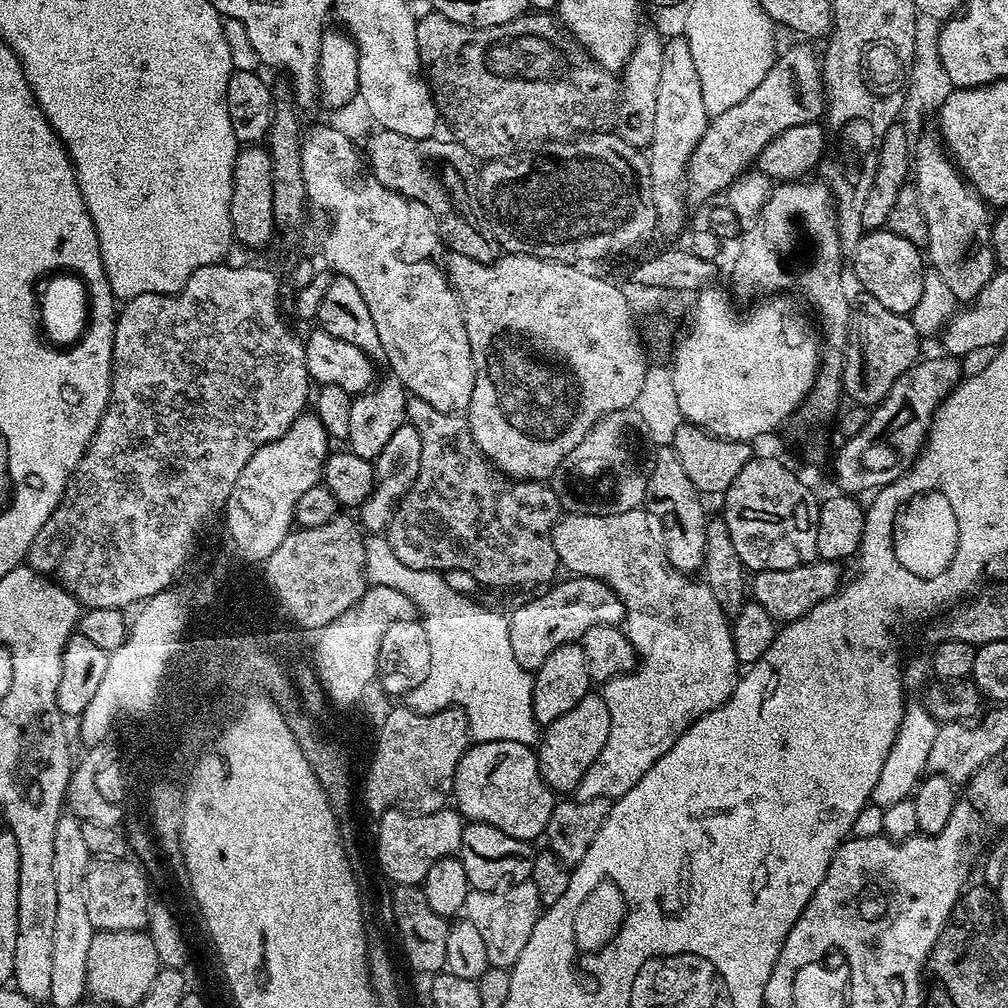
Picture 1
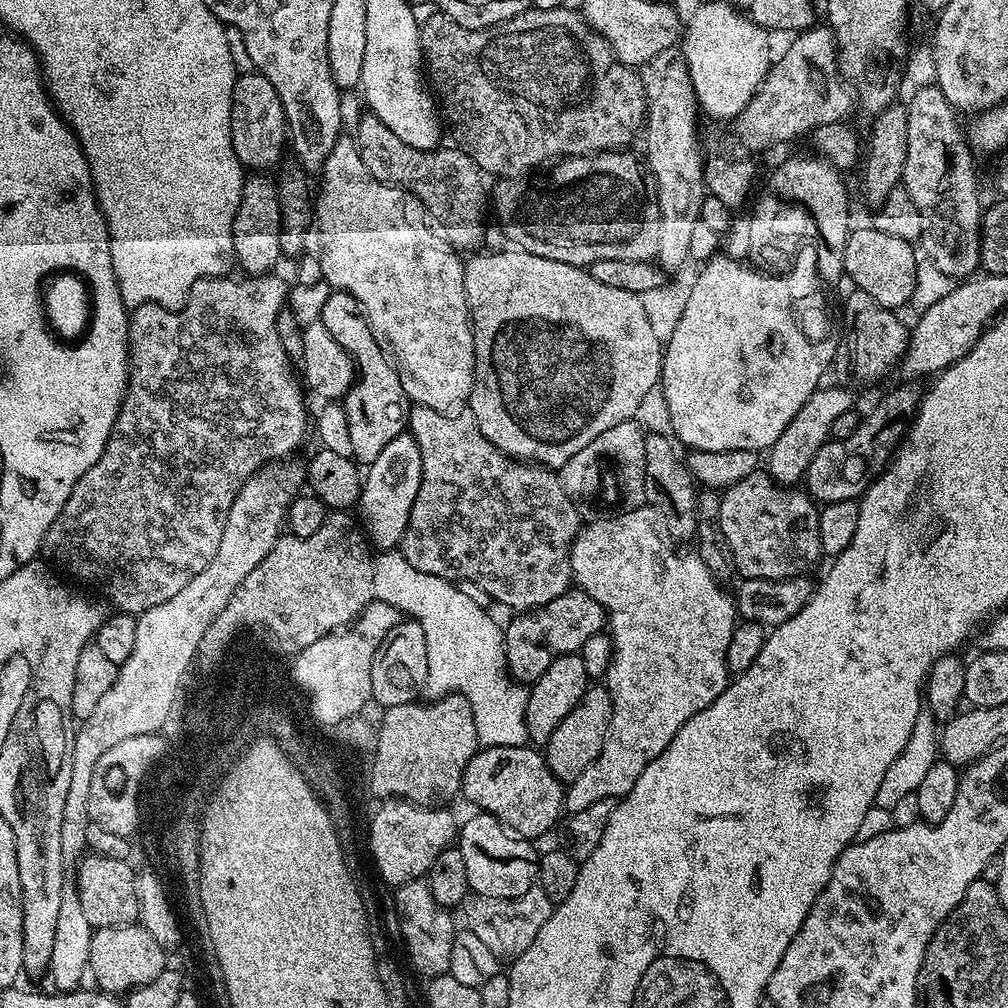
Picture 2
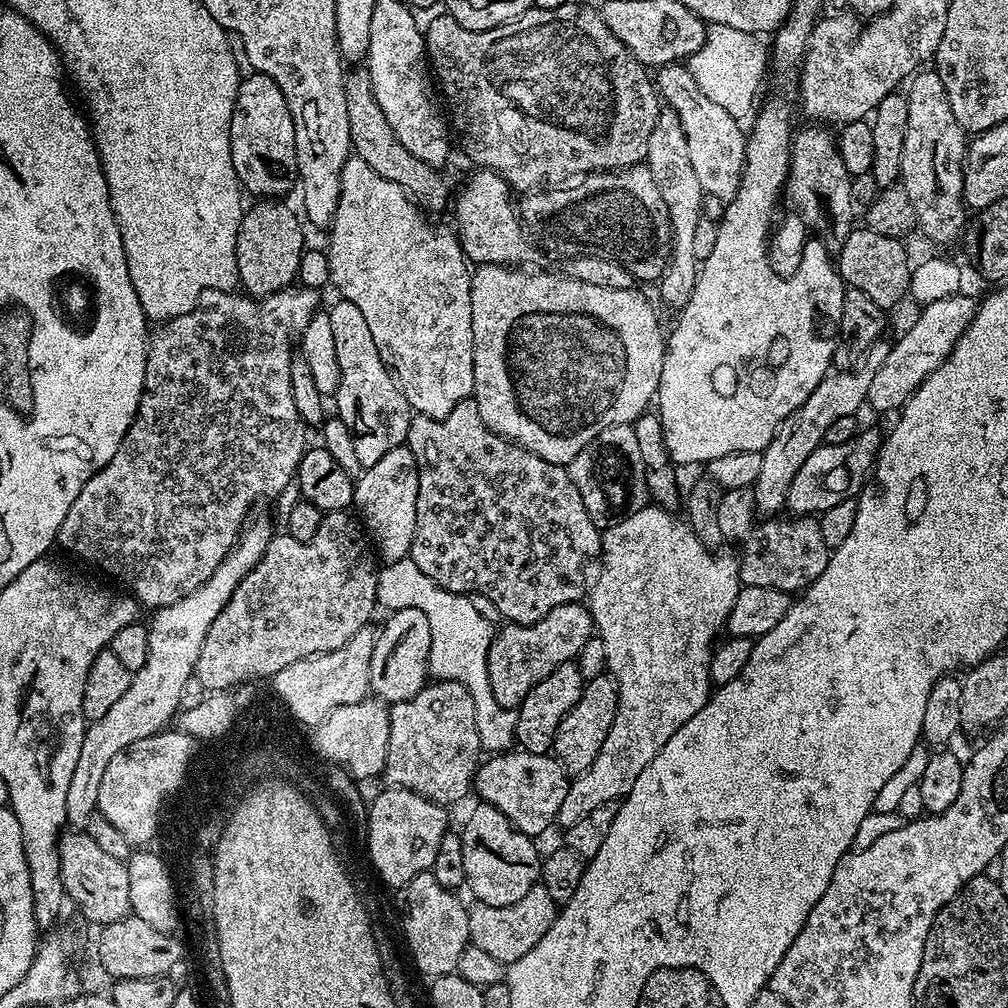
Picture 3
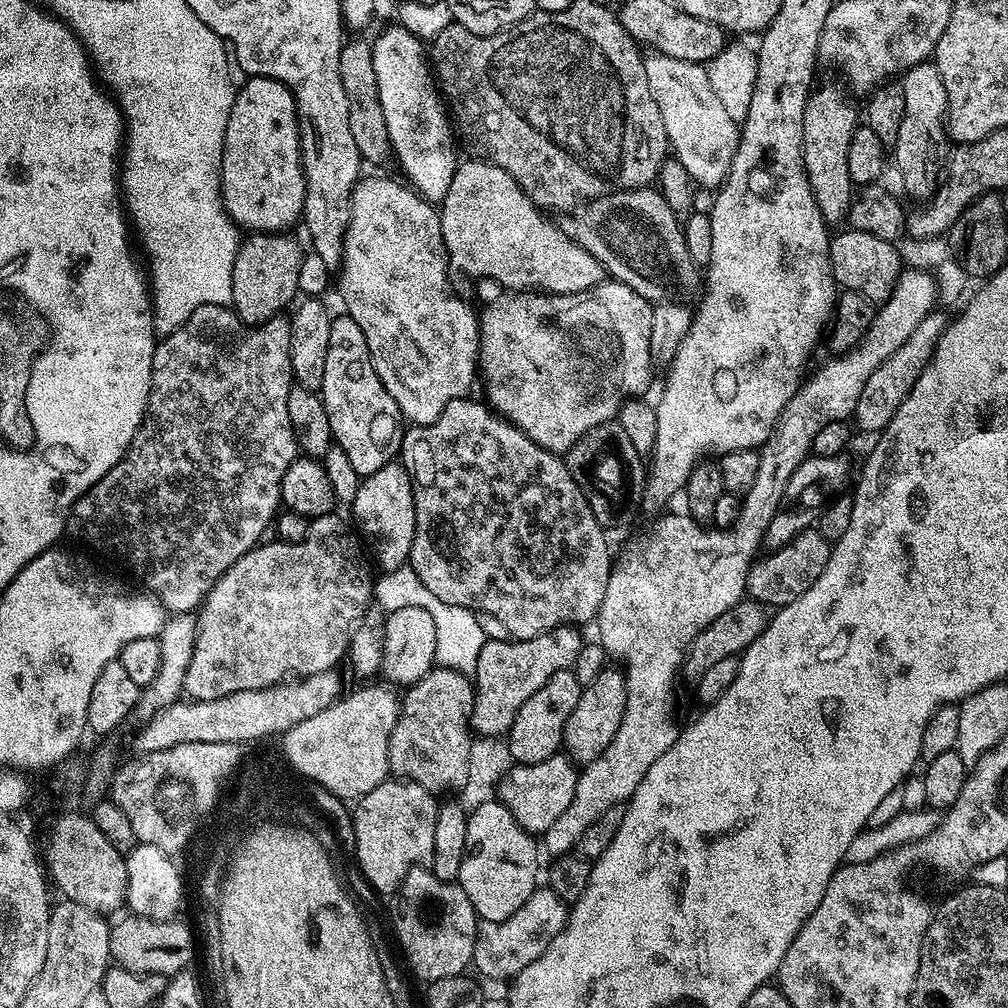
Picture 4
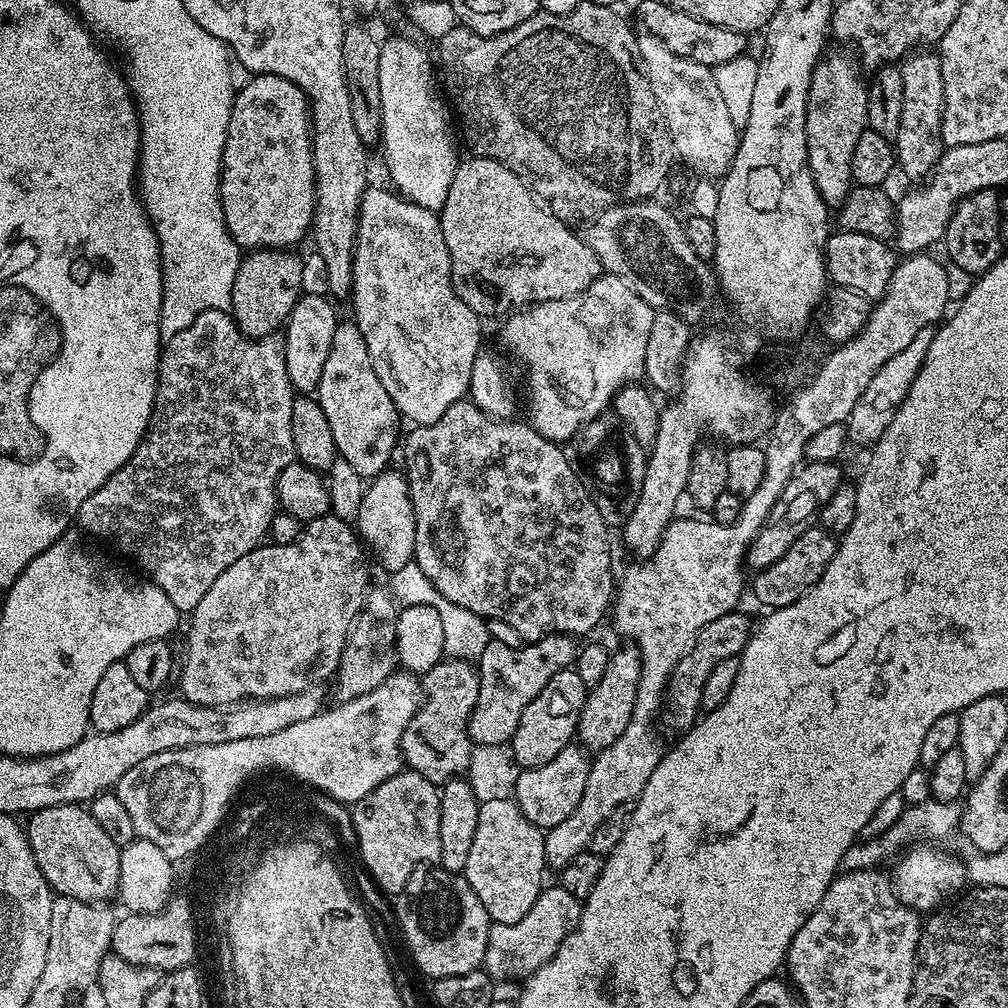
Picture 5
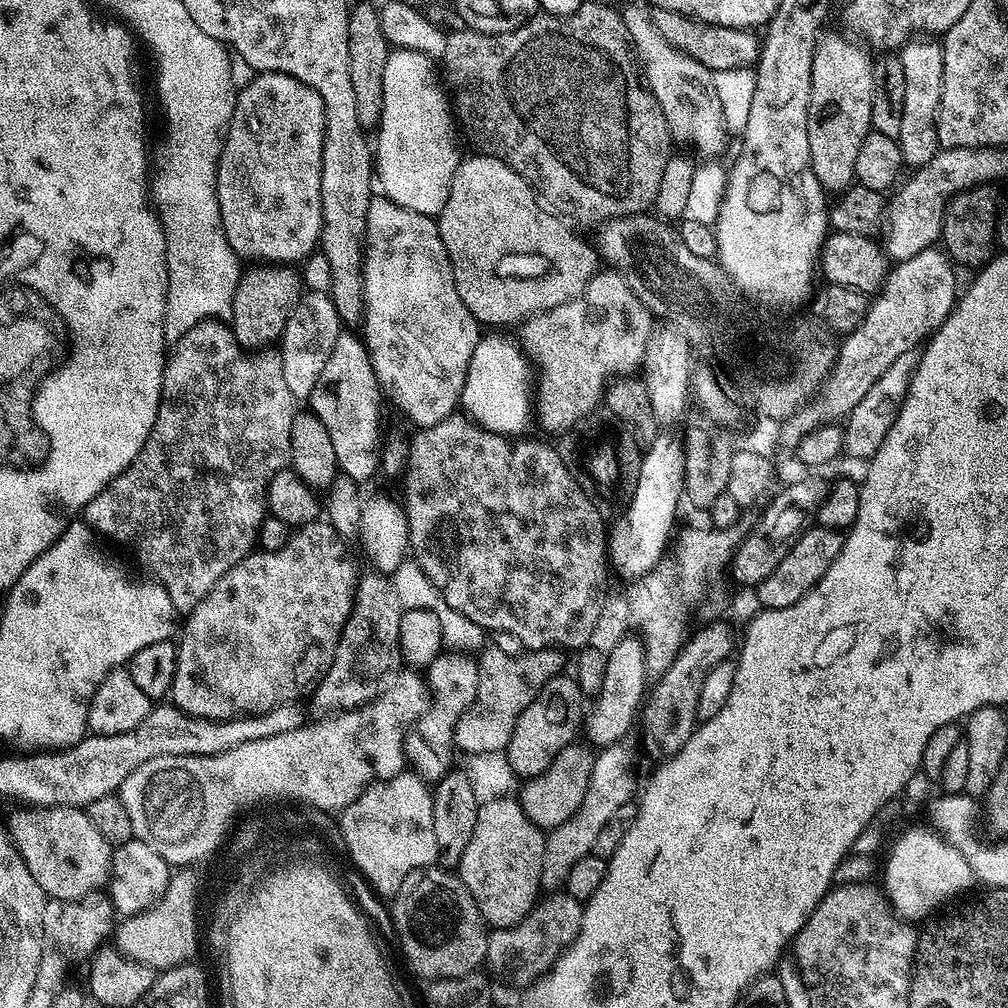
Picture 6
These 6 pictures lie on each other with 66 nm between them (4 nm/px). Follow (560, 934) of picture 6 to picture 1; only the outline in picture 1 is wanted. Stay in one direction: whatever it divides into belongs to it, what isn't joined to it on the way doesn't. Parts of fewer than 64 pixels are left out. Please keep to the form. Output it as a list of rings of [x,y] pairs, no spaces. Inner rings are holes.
[[[523,880],[521,884],[513,884],[510,888],[505,888],[499,892],[477,892],[466,894],[463,915],[468,918],[478,918],[476,925],[478,930],[482,930],[482,938],[486,941],[486,954],[488,963],[494,968],[511,969],[513,962],[522,954],[522,946],[530,939],[530,934],[536,925],[536,919],[540,917],[542,905],[538,898],[538,890],[531,880]]]

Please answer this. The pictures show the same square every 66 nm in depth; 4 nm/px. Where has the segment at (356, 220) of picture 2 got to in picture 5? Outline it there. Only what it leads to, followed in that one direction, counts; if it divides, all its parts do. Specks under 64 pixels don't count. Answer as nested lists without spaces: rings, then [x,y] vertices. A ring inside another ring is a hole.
[[[365,187],[360,203],[356,231],[356,249],[352,259],[352,312],[354,323],[366,338],[366,350],[374,366],[374,374],[386,386],[386,394],[394,402],[397,413],[416,426],[433,424],[470,392],[474,362],[481,355],[481,317],[458,294],[452,285],[452,263],[442,238],[439,215],[414,202],[391,187]]]

